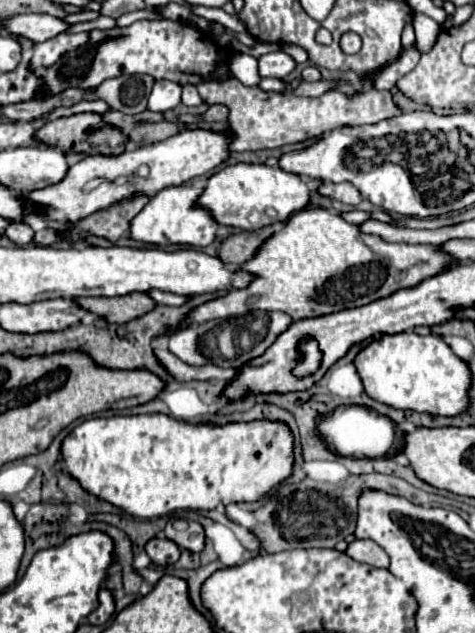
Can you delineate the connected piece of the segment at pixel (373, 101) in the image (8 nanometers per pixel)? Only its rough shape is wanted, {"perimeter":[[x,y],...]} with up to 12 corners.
{"perimeter":[[234,77],[198,83],[228,105],[230,151],[316,139],[400,113],[390,91],[346,97],[264,93]]}

